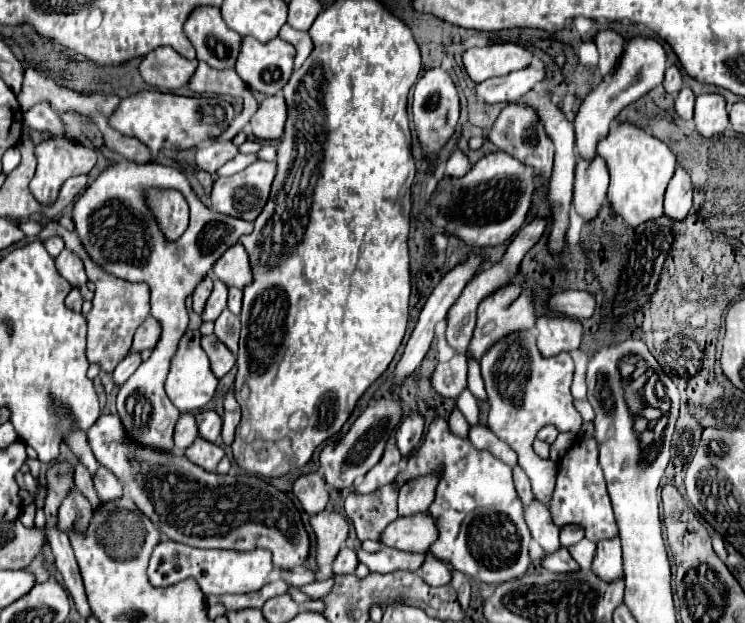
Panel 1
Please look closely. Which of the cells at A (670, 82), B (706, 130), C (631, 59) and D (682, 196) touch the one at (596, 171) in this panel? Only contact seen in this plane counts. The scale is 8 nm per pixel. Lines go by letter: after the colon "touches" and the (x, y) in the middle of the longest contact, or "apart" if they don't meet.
A: apart
B: apart
C: touches (586, 157)
D: apart

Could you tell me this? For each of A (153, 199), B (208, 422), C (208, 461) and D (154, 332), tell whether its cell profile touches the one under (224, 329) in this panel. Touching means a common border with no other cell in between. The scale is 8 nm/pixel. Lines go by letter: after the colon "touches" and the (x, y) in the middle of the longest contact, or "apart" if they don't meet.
A: apart
B: apart
C: apart
D: apart

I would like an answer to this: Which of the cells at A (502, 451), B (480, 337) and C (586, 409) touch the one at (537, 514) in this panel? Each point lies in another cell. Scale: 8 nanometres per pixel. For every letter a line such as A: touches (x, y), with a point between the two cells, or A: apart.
A: apart
B: apart
C: apart

